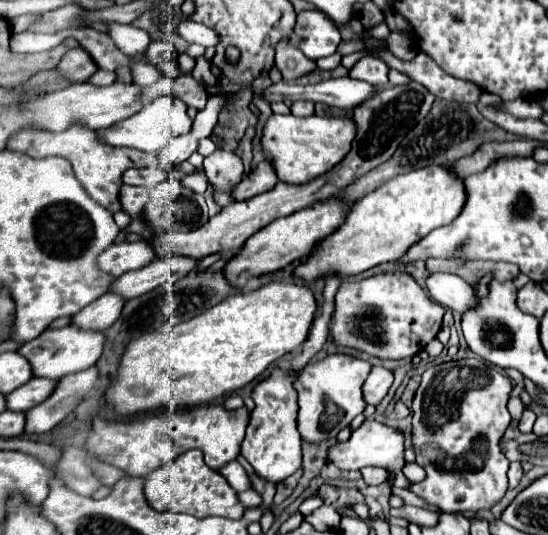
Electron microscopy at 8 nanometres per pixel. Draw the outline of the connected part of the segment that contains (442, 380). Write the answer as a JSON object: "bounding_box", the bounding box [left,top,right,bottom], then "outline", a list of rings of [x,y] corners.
{"bounding_box":[412,358,512,512],"outline":[[[466,358],[466,360],[454,360],[454,362],[442,362],[438,366],[430,366],[424,374],[422,374],[422,384],[420,388],[416,390],[416,396],[414,396],[414,402],[412,402],[412,448],[416,452],[416,464],[420,464],[424,470],[426,470],[426,478],[418,484],[412,484],[412,492],[418,494],[420,498],[424,498],[426,502],[430,504],[436,504],[440,506],[444,512],[460,512],[460,510],[488,510],[492,504],[496,504],[504,492],[508,490],[508,478],[506,478],[506,472],[508,472],[508,458],[504,458],[504,454],[500,452],[500,438],[502,438],[502,432],[508,428],[510,424],[510,412],[506,408],[508,404],[508,398],[510,398],[510,392],[512,392],[512,382],[508,376],[504,376],[496,366],[480,360],[480,358]]]}

